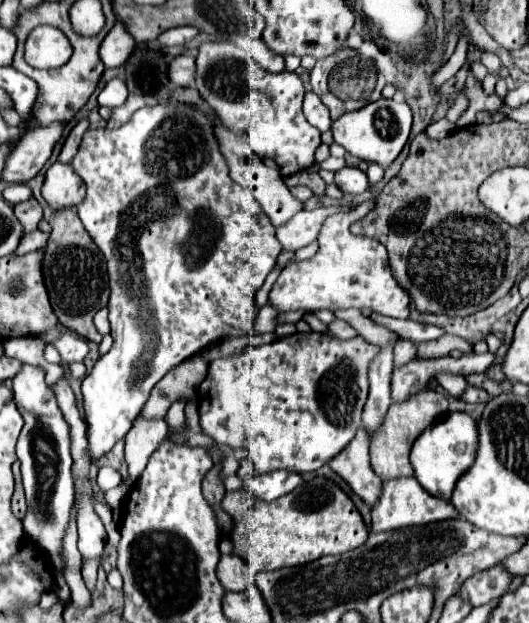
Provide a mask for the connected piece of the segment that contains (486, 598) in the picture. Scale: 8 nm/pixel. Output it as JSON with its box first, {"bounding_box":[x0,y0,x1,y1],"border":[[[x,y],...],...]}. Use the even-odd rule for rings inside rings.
{"bounding_box":[458,566,512,606],"border":[[[494,566],[480,574],[466,578],[462,582],[462,588],[458,590],[458,596],[462,600],[470,602],[472,606],[482,606],[482,604],[490,602],[492,598],[504,596],[510,580],[512,580],[512,576],[508,576],[508,572],[504,572],[502,566]]]}

